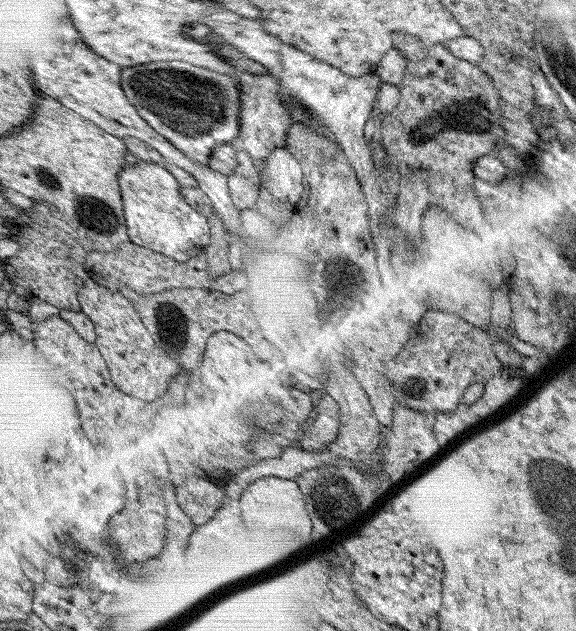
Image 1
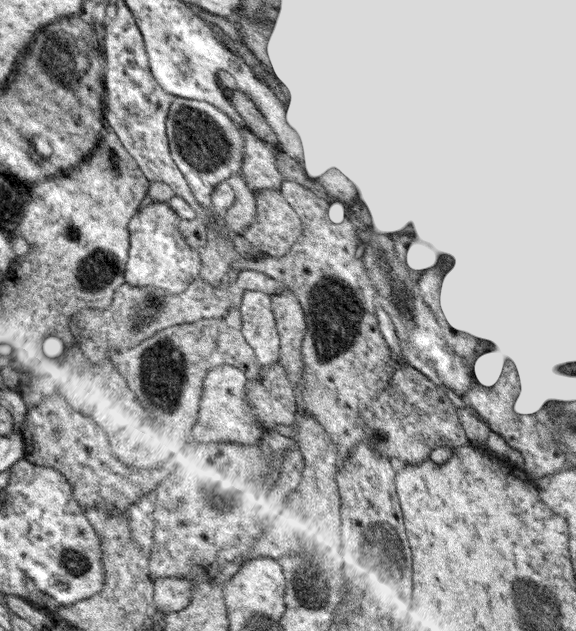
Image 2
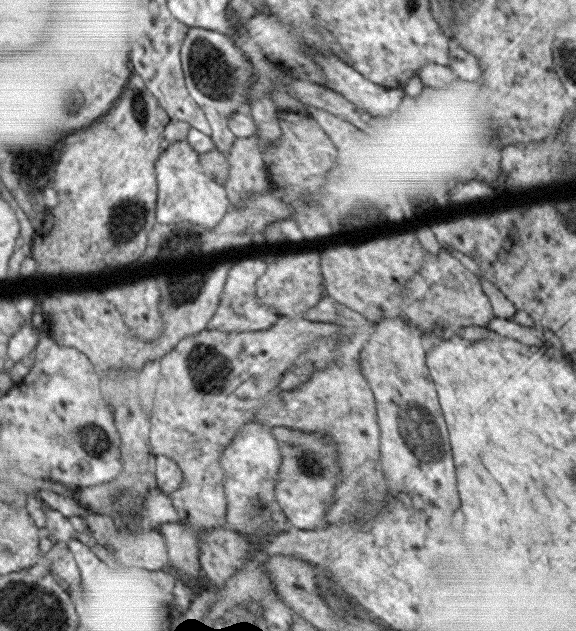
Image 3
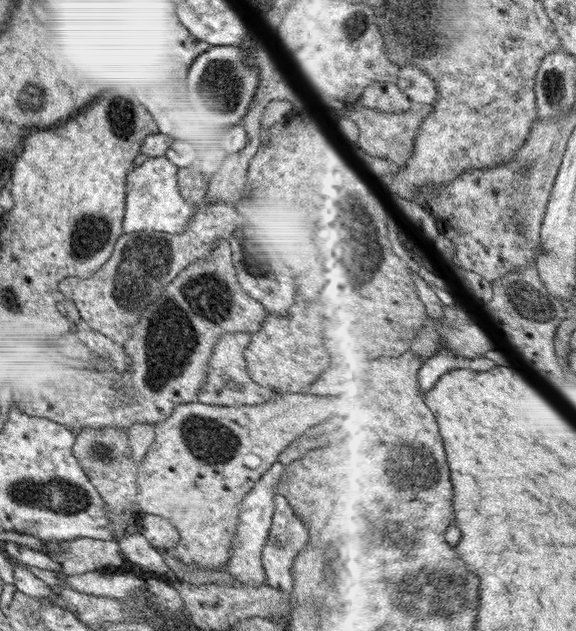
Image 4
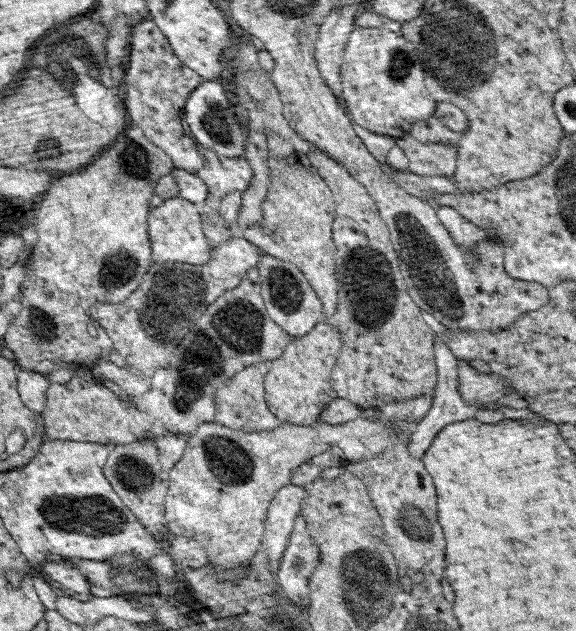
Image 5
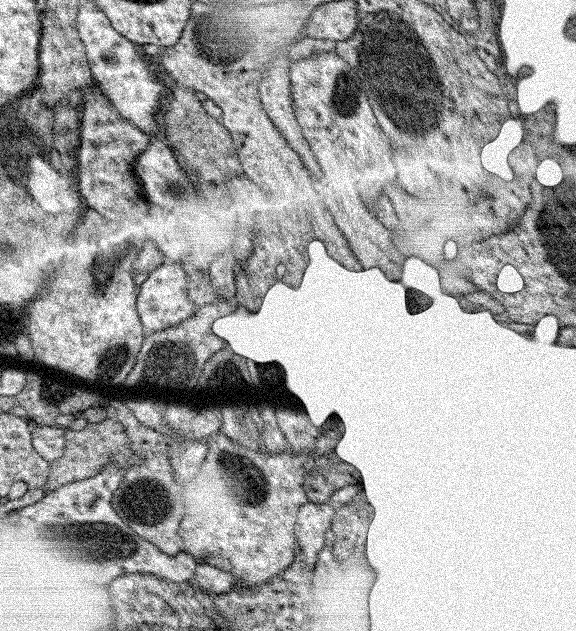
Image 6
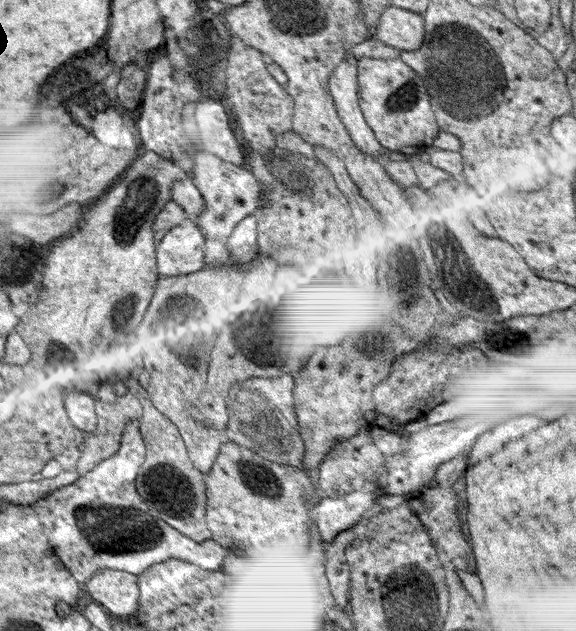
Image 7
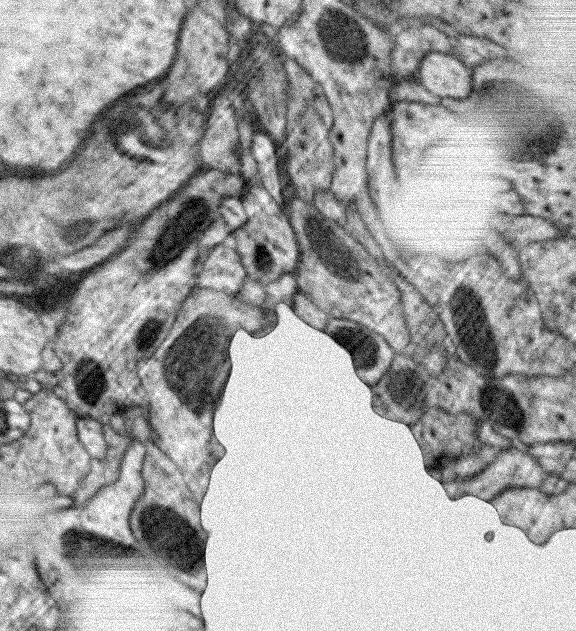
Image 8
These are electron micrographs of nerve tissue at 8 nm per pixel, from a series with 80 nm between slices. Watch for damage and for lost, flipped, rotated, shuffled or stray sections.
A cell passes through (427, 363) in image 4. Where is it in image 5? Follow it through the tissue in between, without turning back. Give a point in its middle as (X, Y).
(447, 407)

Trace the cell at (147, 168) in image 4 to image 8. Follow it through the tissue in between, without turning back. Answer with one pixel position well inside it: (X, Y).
(225, 271)

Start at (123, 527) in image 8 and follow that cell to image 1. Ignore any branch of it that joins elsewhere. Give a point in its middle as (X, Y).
(42, 477)

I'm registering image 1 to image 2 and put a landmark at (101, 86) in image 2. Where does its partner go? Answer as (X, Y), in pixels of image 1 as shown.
(28, 63)

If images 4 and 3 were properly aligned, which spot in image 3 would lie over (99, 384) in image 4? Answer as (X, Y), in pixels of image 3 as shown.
(125, 315)

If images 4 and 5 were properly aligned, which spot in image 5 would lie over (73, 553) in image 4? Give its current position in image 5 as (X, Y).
(104, 573)

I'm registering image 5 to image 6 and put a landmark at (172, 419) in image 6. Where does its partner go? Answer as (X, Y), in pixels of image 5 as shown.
(163, 402)

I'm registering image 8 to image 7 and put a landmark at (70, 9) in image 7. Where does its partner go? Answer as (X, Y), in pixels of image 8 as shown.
(129, 39)

